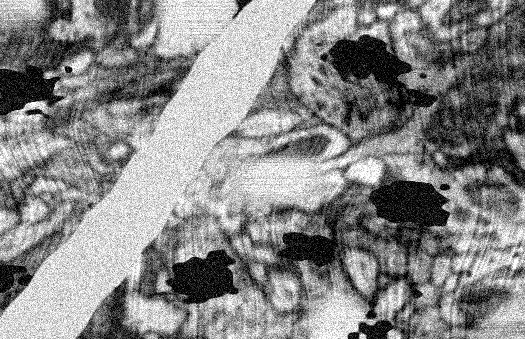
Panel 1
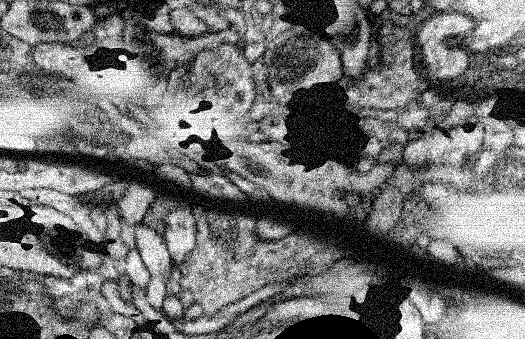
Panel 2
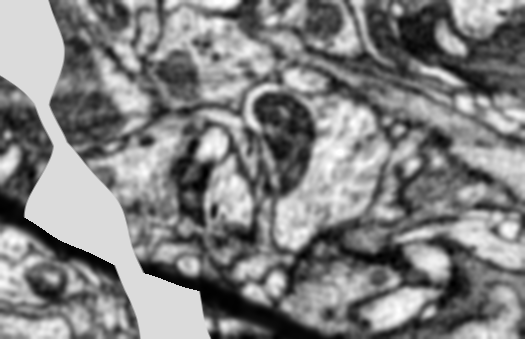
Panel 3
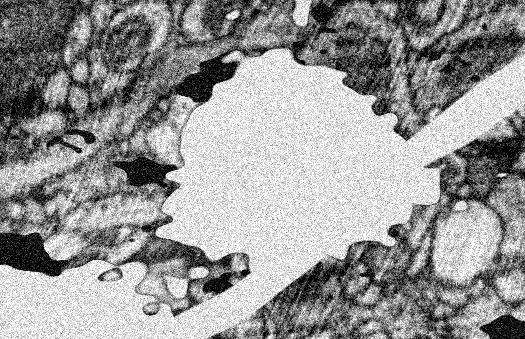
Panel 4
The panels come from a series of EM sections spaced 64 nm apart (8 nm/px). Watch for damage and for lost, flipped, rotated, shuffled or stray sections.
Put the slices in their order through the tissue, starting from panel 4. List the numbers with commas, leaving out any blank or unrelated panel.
4, 3, 1, 2

